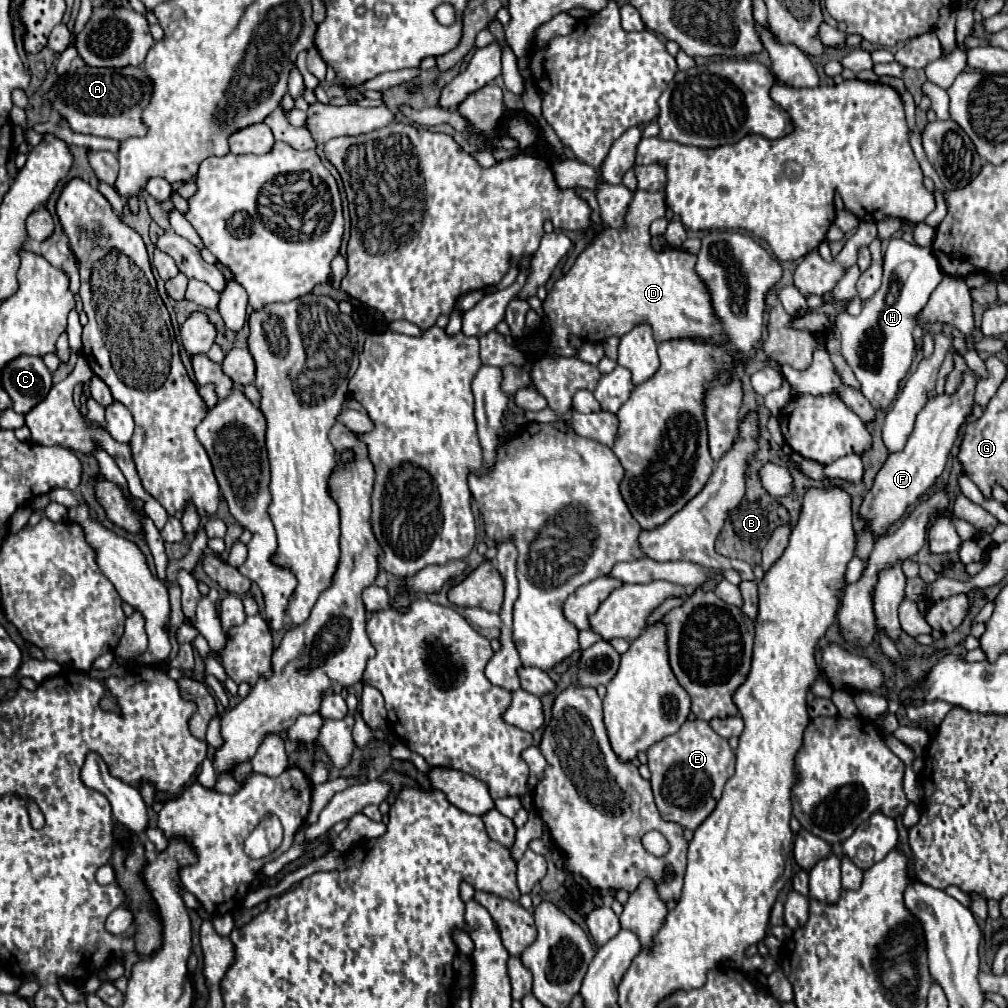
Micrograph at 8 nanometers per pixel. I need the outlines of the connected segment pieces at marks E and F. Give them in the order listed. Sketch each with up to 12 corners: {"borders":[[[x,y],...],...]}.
{"borders":[[[703,720],[653,744],[661,816],[695,830],[735,772]],[[975,378],[931,398],[859,506],[873,540],[941,476]]]}

